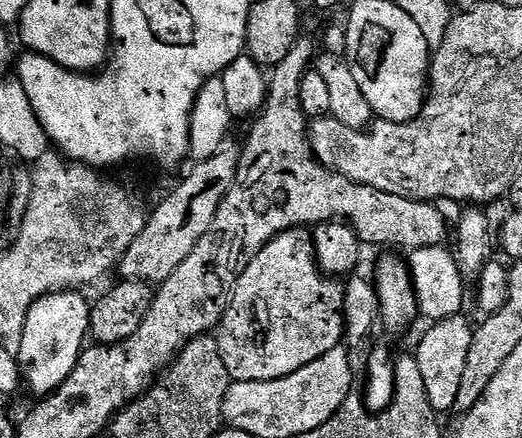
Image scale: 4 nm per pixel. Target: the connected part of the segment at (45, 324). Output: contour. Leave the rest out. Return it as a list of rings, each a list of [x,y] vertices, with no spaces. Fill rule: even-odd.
[[[80,292],[48,294],[36,302],[28,313],[24,332],[18,339],[18,361],[26,386],[38,394],[36,396],[47,396],[57,390],[74,372],[80,353],[86,349],[90,306],[87,301],[84,303],[82,295]]]

